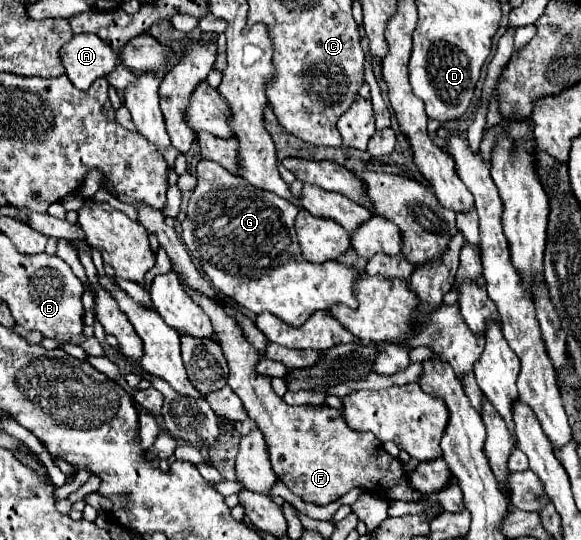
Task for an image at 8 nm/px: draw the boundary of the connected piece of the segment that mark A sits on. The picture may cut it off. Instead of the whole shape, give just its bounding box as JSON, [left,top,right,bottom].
[59,33,121,91]

